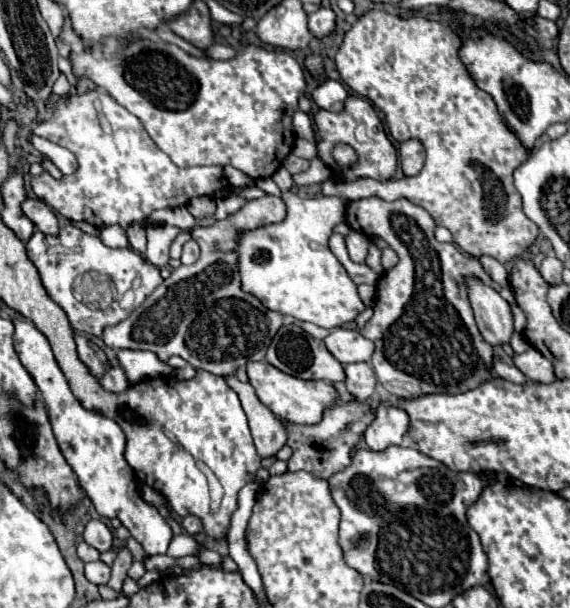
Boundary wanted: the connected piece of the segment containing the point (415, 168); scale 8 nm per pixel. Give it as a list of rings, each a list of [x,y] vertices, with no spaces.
[[[405,141],[399,147],[399,157],[401,157],[401,169],[407,177],[413,177],[421,171],[425,163],[425,149],[421,147],[419,141]]]

